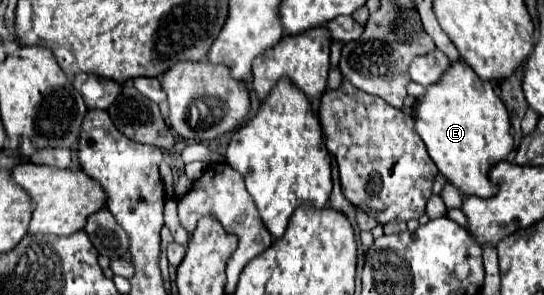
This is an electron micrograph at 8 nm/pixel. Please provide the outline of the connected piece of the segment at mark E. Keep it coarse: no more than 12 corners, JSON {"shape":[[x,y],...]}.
{"shape":[[457,61],[417,103],[415,129],[453,187],[497,193],[515,145],[489,81]]}

